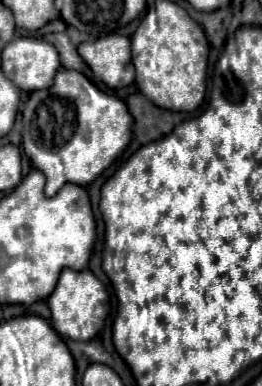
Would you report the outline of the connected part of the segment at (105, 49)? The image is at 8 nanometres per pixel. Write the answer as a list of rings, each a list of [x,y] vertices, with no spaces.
[[[115,33],[93,43],[81,43],[79,55],[89,65],[95,79],[109,89],[127,87],[135,79],[135,67],[131,67],[131,41],[125,35]]]

